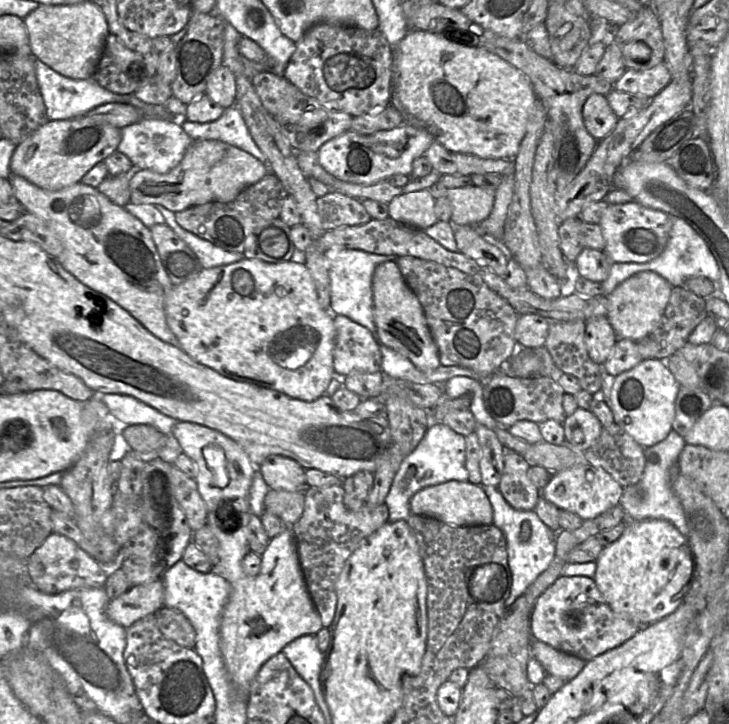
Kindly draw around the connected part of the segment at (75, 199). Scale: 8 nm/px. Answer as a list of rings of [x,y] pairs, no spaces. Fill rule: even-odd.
[[[11,174],[8,178],[17,200],[25,212],[35,214],[46,222],[62,244],[56,260],[73,277],[90,289],[99,292],[132,315],[152,335],[172,346],[179,347],[178,340],[168,327],[164,309],[165,297],[173,287],[160,259],[150,228],[111,202],[97,188],[78,182],[57,191],[44,190],[25,178]]]

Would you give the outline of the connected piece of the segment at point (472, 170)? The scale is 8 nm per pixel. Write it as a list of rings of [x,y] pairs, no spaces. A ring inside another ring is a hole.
[[[434,141],[424,156],[431,162],[433,169],[443,174],[484,174],[496,173],[501,176],[515,174],[514,159],[482,158],[472,154],[450,151]]]

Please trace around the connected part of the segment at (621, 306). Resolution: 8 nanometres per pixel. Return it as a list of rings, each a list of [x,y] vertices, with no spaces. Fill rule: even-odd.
[[[639,272],[619,284],[607,297],[607,319],[618,338],[639,341],[654,331],[669,302],[672,285],[658,273]]]

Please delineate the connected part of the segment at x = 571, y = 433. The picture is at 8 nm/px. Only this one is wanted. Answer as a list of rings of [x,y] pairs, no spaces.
[[[580,407],[566,416],[563,427],[566,442],[576,451],[585,451],[594,445],[603,429],[601,422],[590,410]]]

